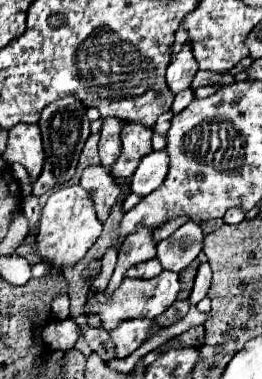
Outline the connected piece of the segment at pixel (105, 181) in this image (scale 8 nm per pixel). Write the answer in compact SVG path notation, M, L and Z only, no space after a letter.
M87 165L81 173L79 185L83 189L91 189L93 191L93 203L95 203L95 211L101 223L105 223L111 205L117 201L121 189L119 185L113 181L109 167L105 165Z

